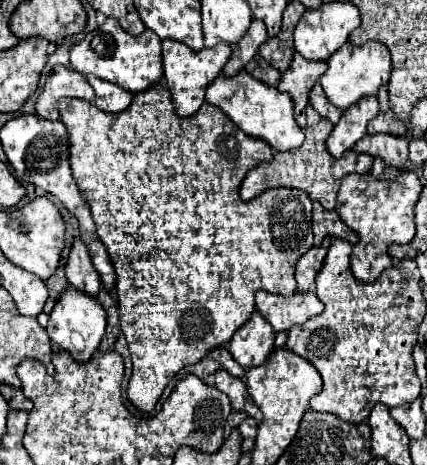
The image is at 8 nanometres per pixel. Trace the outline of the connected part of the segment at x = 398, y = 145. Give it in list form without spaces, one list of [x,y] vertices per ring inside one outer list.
[[[375,134],[375,136],[363,136],[355,146],[355,154],[369,154],[379,156],[387,166],[403,170],[407,164],[407,140],[393,134]]]

